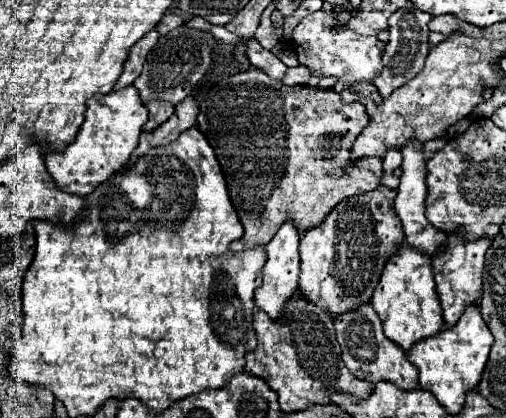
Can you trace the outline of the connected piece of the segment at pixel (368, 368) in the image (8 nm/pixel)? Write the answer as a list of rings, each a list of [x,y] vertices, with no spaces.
[[[370,301],[362,303],[354,311],[336,315],[334,317],[334,325],[336,325],[338,343],[342,347],[342,361],[346,363],[346,367],[356,377],[362,377],[362,379],[366,379],[370,383],[392,381],[400,389],[414,389],[414,387],[418,387],[418,369],[408,361],[406,351],[384,335],[382,321],[380,321],[380,317],[374,311]]]

